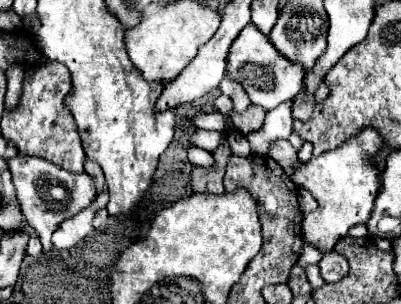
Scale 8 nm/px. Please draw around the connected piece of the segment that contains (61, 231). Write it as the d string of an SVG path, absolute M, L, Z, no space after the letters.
M104 190L100 196L96 196L96 200L84 208L84 212L78 212L76 216L72 216L72 220L64 220L64 224L60 224L60 228L56 228L56 232L52 234L52 244L54 248L72 248L76 246L80 240L84 240L92 230L92 220L96 216L96 212L100 208L104 208L108 204L108 192Z

